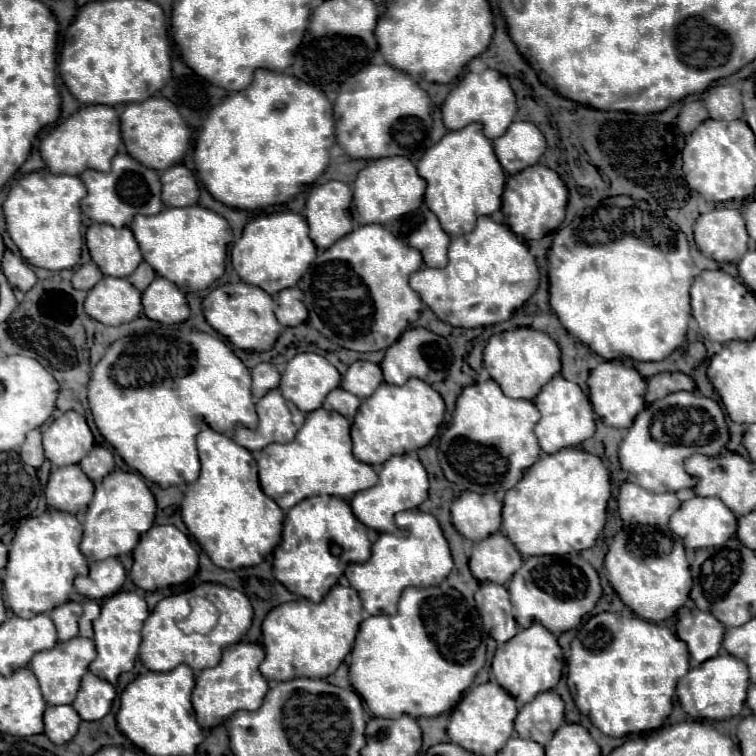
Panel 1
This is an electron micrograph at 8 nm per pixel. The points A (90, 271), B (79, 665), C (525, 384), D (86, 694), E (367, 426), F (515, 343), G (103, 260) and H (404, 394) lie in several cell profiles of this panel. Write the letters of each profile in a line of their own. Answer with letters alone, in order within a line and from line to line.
A
B
C F
D
E H
G

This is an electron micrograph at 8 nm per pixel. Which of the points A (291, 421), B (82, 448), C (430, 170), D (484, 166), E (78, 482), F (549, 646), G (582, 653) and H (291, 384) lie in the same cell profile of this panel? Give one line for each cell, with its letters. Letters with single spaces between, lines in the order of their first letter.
A
B
C D
E
F
G
H

